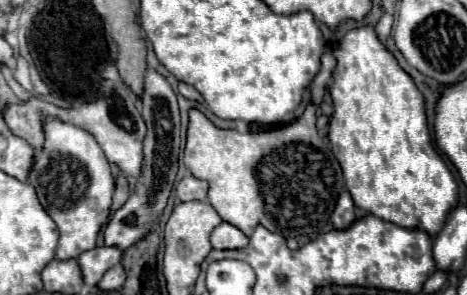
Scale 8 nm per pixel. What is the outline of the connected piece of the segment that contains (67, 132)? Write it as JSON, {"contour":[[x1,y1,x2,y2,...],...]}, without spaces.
{"contour":[[47,117,43,119,43,133,45,143,39,151,35,151,27,183,35,187,43,209,61,233,57,259,75,259,83,251,95,247,99,229,109,221,111,197,115,191,111,163,95,137,73,123]]}

